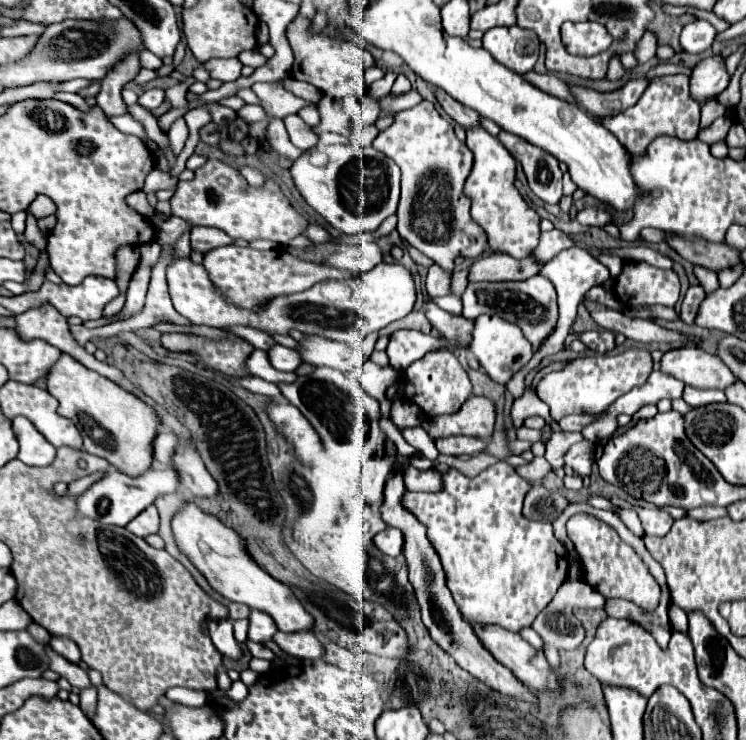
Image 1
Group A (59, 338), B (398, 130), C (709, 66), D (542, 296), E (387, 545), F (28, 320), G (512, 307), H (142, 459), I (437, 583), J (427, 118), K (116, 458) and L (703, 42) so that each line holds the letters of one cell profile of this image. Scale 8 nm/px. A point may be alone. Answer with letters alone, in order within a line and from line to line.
A F
B J
C
D G
E
H K
I
L

